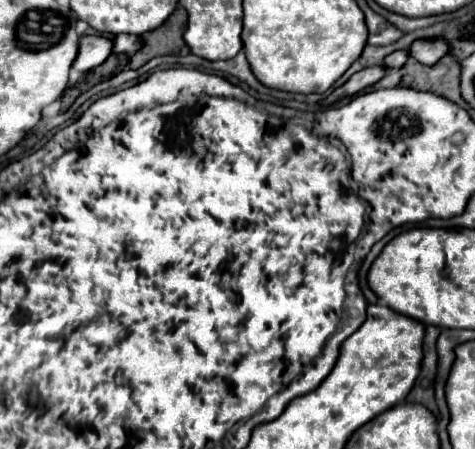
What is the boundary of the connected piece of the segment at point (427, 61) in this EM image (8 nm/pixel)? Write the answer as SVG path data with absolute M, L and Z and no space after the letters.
M435 38L435 40L415 40L409 48L409 56L415 58L417 62L425 64L425 66L433 66L439 58L443 58L447 54L449 46L445 40Z

